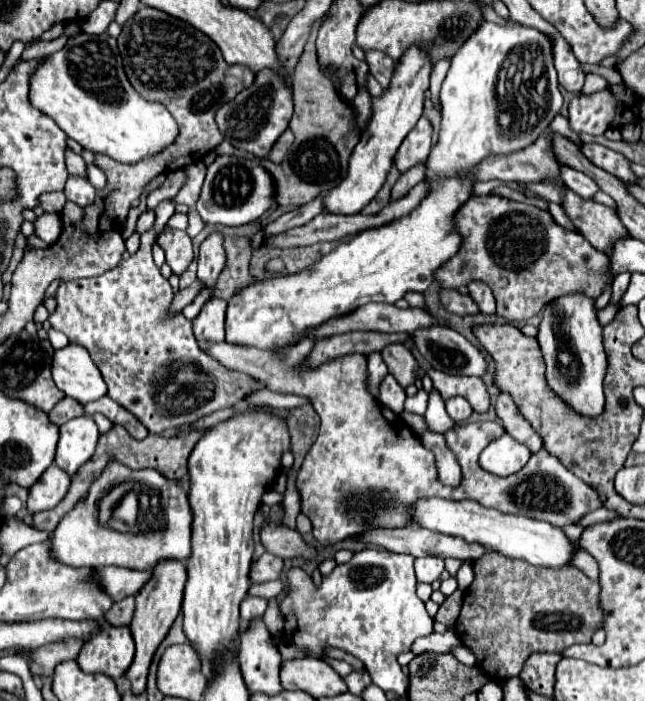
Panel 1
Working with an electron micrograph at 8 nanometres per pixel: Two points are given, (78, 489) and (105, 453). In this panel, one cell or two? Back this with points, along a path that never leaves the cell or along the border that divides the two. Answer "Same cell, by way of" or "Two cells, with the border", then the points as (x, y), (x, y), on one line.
Same cell, by way of (87, 471)

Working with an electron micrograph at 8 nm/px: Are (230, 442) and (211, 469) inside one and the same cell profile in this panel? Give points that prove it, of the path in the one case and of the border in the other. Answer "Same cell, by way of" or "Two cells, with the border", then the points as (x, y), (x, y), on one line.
Same cell, by way of (214, 462), (209, 468)

